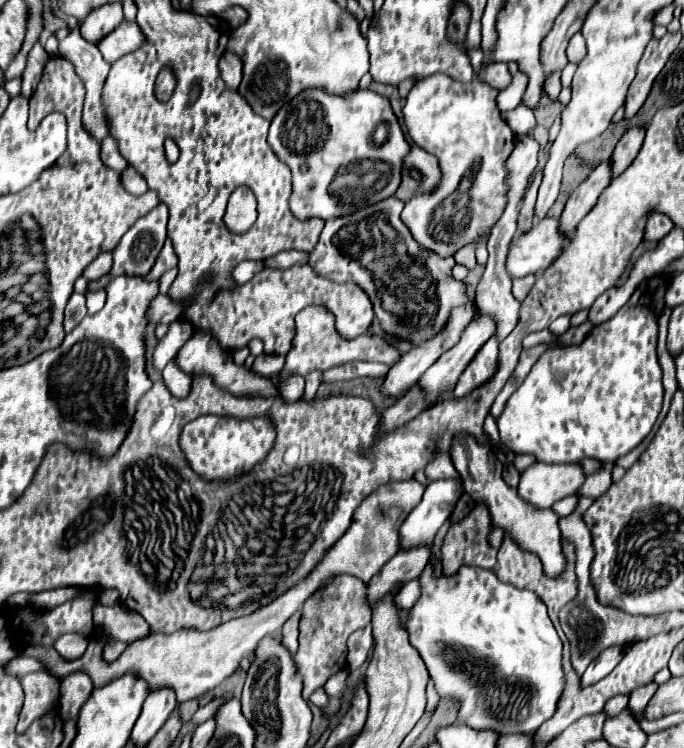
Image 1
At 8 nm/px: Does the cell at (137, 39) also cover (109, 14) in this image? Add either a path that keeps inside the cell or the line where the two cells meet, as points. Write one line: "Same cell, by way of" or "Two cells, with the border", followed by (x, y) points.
Two cells, with the border (98, 45), (98, 43), (104, 37), (107, 37), (107, 34), (110, 34), (113, 30), (115, 30), (115, 28), (124, 19)

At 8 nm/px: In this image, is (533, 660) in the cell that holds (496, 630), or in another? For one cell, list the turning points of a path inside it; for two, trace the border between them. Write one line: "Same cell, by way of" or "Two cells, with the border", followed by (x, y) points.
Same cell, by way of (525, 659)

